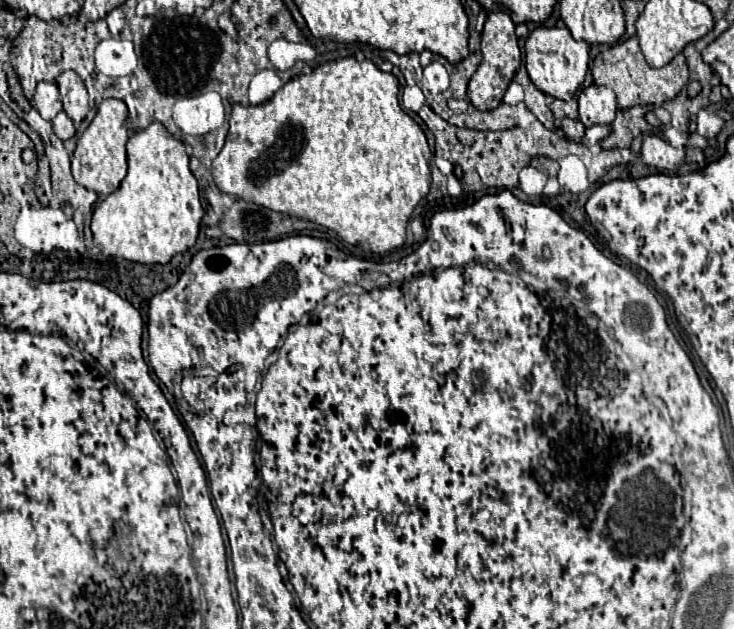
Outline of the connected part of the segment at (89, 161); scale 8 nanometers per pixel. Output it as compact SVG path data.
M108 98L98 106L98 112L92 120L92 124L84 130L84 134L78 138L78 146L72 154L72 176L78 184L84 188L108 196L114 190L118 190L120 182L127 174L126 143L128 141L128 128L126 128L128 108L122 100Z

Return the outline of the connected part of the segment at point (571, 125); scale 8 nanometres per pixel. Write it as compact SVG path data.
M562 118L560 128L566 134L566 138L574 140L574 142L578 142L582 138L582 132L584 132L584 124L580 120L572 120L572 118Z

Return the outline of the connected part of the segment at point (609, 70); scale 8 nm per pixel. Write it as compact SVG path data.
M632 36L600 52L592 62L592 76L594 76L594 84L606 86L616 94L620 110L628 110L634 106L648 106L648 104L662 106L664 102L674 100L680 94L682 86L688 82L688 66L682 54L674 56L674 60L662 68L648 66L648 62L640 52L638 38Z

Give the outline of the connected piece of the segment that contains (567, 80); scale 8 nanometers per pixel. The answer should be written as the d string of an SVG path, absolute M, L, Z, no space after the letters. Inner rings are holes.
M538 26L532 30L524 44L526 52L526 70L530 80L538 90L542 90L548 96L560 98L560 100L570 100L576 90L582 86L586 72L588 72L588 62L590 62L590 46L584 40L574 40L568 28L544 28Z

